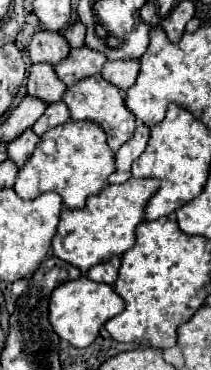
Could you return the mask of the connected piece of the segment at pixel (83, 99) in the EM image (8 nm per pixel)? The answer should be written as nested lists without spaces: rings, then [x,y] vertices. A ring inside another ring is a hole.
[[[89,77],[87,81],[79,81],[79,85],[67,87],[63,101],[69,107],[73,121],[91,121],[101,125],[101,129],[109,137],[109,147],[113,153],[117,153],[119,147],[131,139],[137,127],[137,117],[127,109],[123,93],[119,93],[119,89],[115,89],[111,83],[103,81],[103,77]]]

